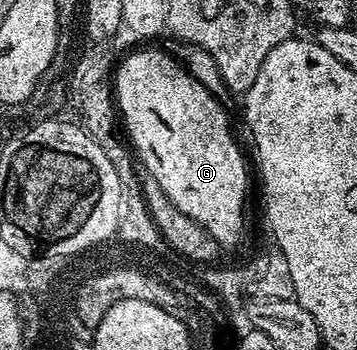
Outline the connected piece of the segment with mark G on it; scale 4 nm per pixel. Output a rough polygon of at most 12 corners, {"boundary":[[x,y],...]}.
{"boundary":[[172,57],[116,68],[145,171],[219,249],[250,176],[221,102]]}

